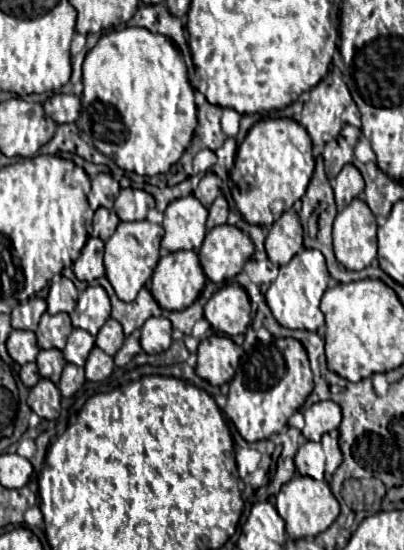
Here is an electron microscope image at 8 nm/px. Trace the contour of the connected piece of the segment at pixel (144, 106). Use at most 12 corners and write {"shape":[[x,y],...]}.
{"shape":[[147,28],[85,56],[81,118],[163,174],[197,126],[179,50]]}

